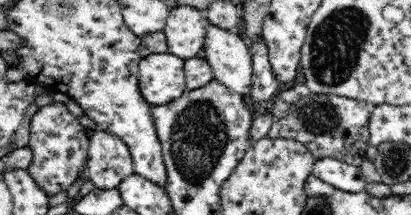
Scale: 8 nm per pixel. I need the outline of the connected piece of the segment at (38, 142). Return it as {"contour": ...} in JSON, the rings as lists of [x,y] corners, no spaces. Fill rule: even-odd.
{"contour":[[[51,103],[42,106],[31,116],[30,138],[26,145],[31,149],[32,161],[28,166],[28,173],[33,177],[48,197],[55,196],[81,178],[81,170],[87,164],[87,150],[89,150],[89,128],[82,126],[69,112],[65,103]]]}

